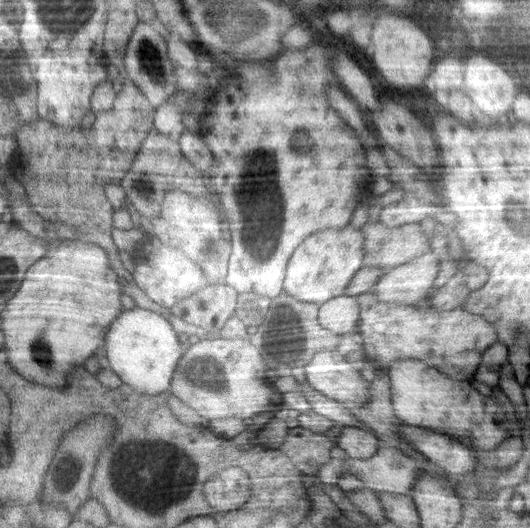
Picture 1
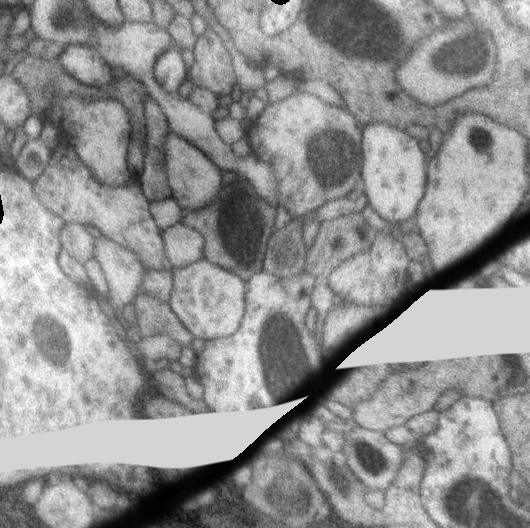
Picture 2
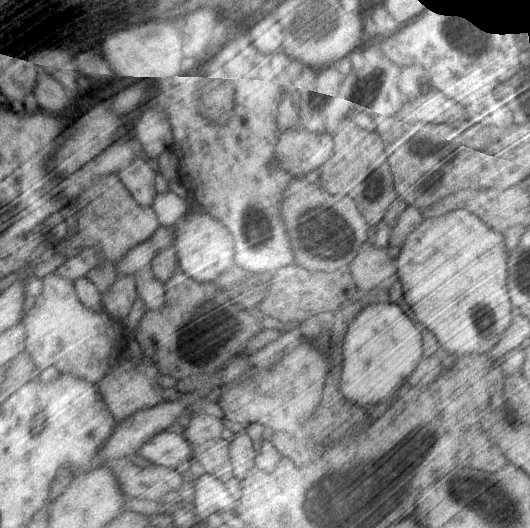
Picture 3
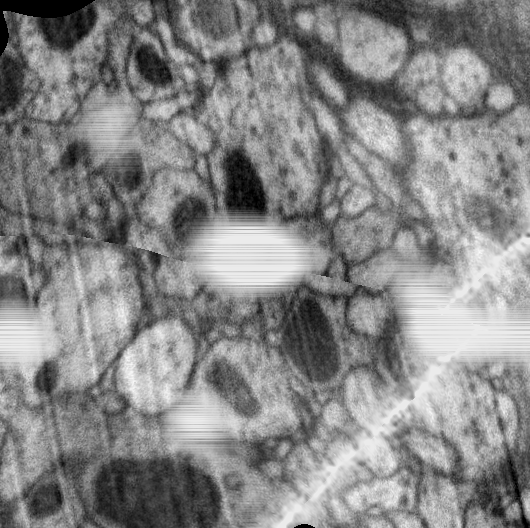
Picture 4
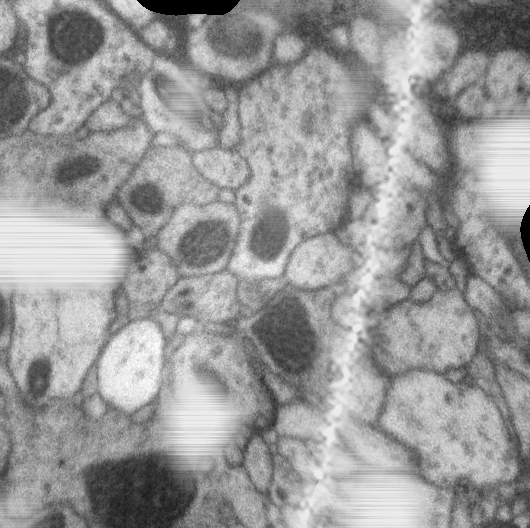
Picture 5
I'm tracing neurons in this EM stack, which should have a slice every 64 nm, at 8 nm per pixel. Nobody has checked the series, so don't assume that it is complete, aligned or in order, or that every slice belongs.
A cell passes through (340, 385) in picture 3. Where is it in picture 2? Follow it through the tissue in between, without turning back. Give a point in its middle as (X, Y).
(391, 172)

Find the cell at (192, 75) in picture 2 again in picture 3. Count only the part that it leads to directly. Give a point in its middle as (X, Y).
(211, 455)

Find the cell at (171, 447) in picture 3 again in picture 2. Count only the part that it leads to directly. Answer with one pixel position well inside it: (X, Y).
(168, 70)

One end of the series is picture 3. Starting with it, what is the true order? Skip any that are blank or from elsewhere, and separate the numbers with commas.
3, 5, 4, 1, 2

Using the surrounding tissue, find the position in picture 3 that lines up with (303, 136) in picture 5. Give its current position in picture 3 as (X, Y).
(223, 112)

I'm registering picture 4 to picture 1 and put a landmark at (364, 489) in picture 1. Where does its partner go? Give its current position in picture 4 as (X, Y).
(386, 515)

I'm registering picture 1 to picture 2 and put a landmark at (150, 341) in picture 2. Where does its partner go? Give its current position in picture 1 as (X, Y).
(414, 217)

